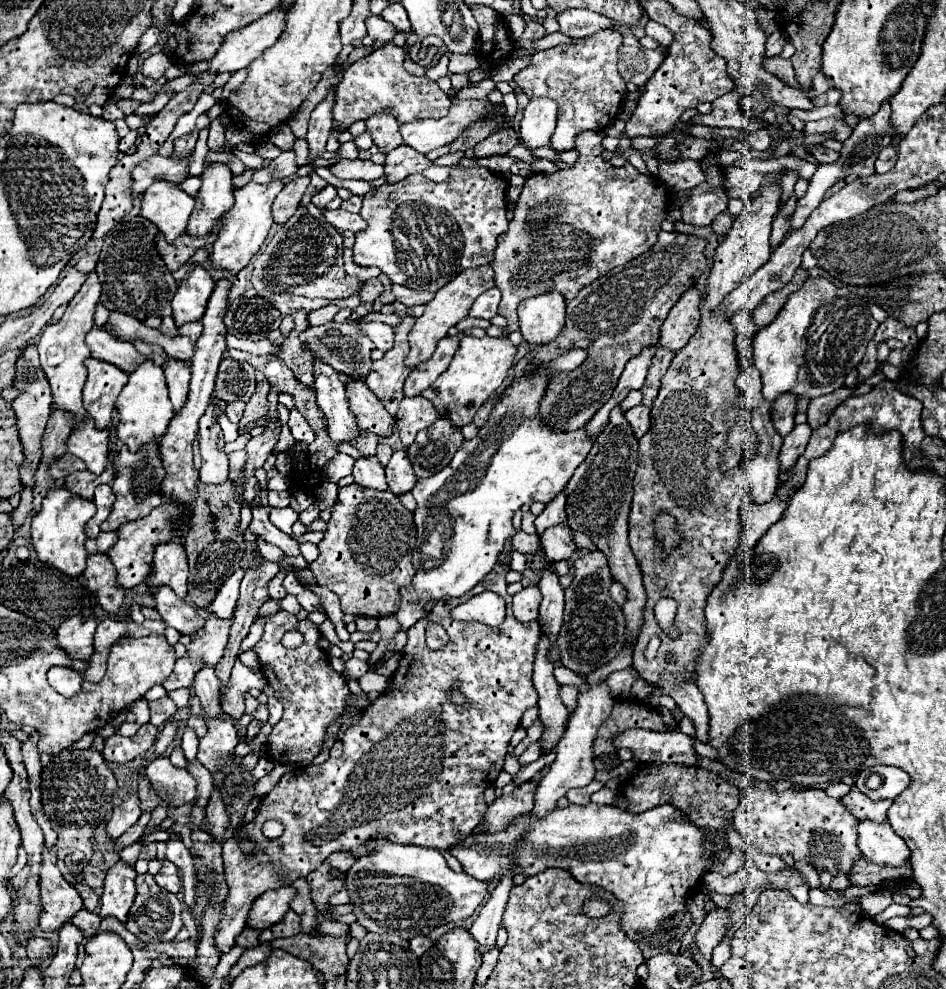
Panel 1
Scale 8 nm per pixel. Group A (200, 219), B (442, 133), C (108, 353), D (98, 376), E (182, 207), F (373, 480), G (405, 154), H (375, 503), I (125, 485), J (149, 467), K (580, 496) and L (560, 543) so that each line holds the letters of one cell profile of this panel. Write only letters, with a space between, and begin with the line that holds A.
A
B
C
D
E
F
G
H
I J
K
L

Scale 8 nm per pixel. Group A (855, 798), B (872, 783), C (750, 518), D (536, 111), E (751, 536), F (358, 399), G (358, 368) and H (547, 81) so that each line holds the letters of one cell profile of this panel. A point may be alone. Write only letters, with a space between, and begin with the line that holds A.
A
B
C E
D
F
G
H

